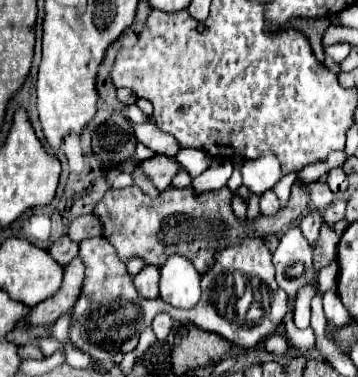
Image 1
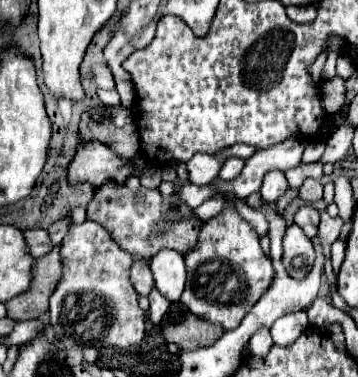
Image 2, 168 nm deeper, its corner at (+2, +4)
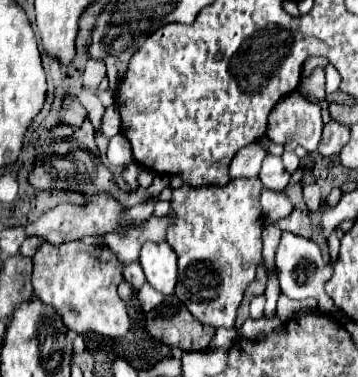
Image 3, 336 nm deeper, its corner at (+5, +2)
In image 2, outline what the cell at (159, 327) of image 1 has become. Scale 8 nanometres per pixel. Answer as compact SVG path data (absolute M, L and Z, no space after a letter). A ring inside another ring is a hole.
M152 288L152 292L148 294L148 298L150 298L150 310L148 310L150 320L154 324L158 324L162 320L162 316L166 314L166 310L168 310L168 300L156 288Z

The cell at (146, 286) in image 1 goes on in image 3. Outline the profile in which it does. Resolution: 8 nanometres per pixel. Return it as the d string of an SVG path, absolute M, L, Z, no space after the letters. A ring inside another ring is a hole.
M139 262L127 264L127 266L123 268L123 276L125 276L125 280L127 280L135 290L139 290L139 288L145 284L145 274L143 274Z

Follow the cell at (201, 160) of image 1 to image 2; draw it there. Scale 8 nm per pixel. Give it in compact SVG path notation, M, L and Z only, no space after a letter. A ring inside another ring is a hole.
M224 150L224 154L218 156L208 156L208 154L196 154L186 162L186 172L188 180L196 186L206 186L218 178L218 170L222 168L222 162L230 158L230 150Z

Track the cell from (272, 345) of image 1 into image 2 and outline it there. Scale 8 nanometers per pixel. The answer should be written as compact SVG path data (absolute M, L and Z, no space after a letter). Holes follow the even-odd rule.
M294 312L278 318L270 328L270 334L276 346L290 346L304 330L308 328L306 312Z

